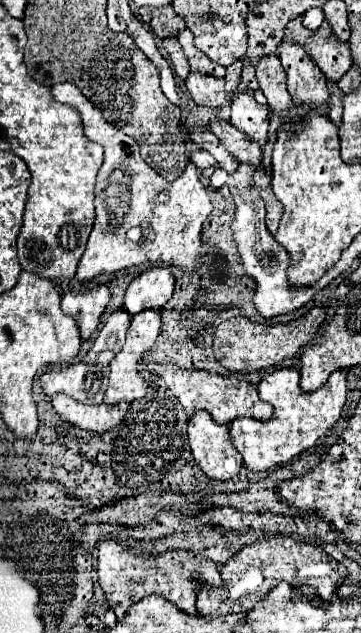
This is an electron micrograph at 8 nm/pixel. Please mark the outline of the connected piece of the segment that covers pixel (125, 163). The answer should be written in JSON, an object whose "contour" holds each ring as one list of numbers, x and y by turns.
{"contour":[[73,83,53,85,51,95,55,101,77,109,81,113,85,137,105,149,105,161,99,169,95,189,97,217,75,279,85,283,99,275,117,273,147,261,197,273,201,267,201,225,213,211,209,191,201,183,197,167,189,163,185,173,169,183,141,159,137,141,109,125,103,113,81,97,81,91]]}

